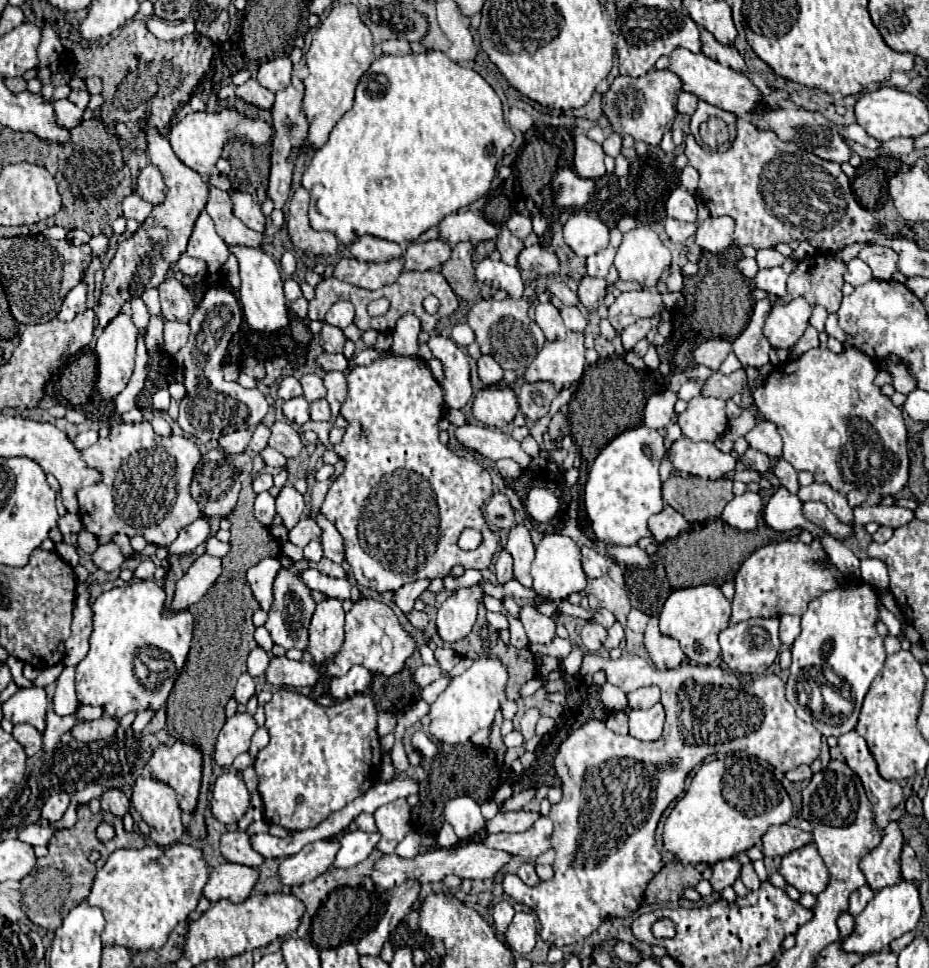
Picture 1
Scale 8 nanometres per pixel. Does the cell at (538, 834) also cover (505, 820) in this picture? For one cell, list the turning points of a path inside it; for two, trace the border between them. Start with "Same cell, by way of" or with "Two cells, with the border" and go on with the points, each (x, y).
Two cells, with the border (485, 834), (527, 831), (542, 816)

